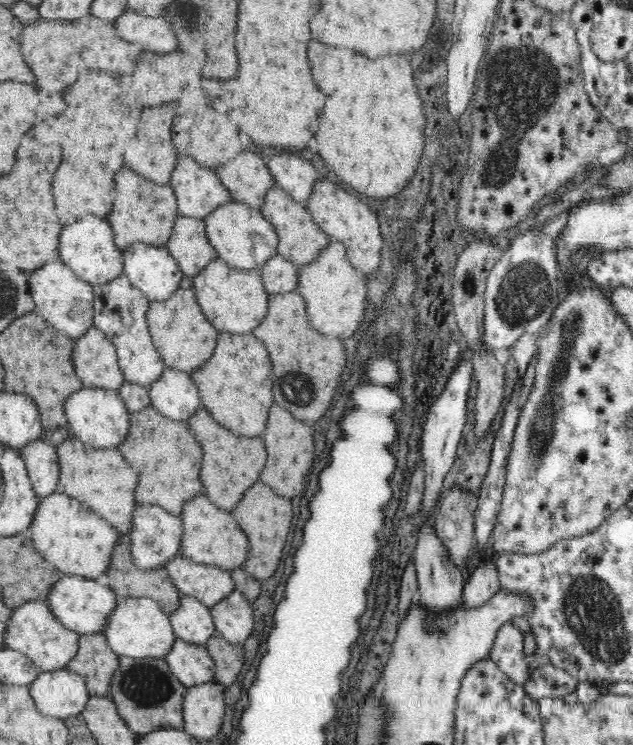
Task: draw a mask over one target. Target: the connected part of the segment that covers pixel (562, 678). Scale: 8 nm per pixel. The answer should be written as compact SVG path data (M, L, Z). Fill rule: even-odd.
M549 663L531 670L531 678L523 688L526 694L538 702L541 698L563 699L568 694L574 694L578 684L579 681L566 673L563 668Z

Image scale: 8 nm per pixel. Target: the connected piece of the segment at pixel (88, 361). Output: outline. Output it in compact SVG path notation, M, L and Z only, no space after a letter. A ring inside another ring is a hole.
M94 326L84 336L74 339L71 358L84 387L118 391L125 381L116 347Z

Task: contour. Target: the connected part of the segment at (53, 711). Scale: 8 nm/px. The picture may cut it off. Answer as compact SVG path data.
M67 669L40 672L28 687L37 710L54 719L80 716L91 697L82 676Z

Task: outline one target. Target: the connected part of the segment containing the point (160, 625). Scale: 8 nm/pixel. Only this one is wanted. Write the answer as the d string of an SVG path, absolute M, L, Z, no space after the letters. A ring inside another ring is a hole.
M144 596L118 598L114 610L106 618L106 628L102 634L116 655L132 659L147 657L163 659L170 653L177 640L168 615L161 609L159 603Z

